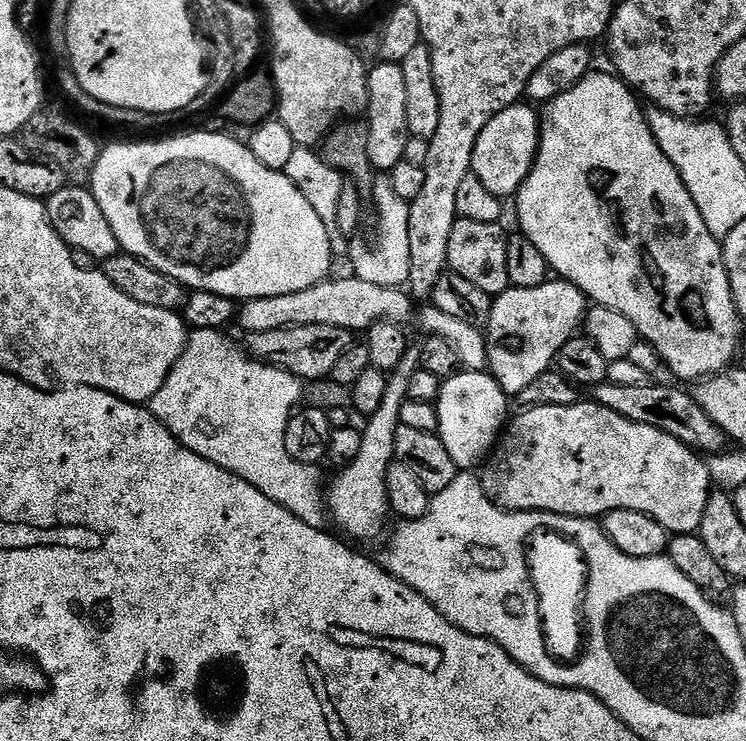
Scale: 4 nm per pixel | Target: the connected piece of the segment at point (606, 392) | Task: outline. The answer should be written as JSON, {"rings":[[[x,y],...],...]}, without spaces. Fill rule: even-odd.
{"rings":[[[605,382],[595,385],[591,392],[591,399],[604,408],[613,409],[615,413],[639,424],[654,426],[701,453],[719,454],[727,449],[728,439],[725,432],[698,406],[695,397],[689,391],[686,393],[676,388],[654,386],[649,383],[618,386]]]}

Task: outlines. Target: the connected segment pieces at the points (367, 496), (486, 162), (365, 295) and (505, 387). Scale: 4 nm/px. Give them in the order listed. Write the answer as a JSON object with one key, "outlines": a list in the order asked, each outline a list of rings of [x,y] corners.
{"outlines":[[[[410,346],[398,364],[395,371],[388,376],[386,395],[382,398],[382,406],[372,416],[367,417],[362,431],[362,454],[354,458],[354,462],[347,465],[336,476],[336,481],[331,481],[326,492],[326,508],[336,519],[336,524],[345,532],[345,537],[356,540],[376,540],[384,532],[384,527],[390,521],[390,509],[388,506],[388,471],[393,460],[396,459],[394,450],[394,434],[400,425],[402,406],[408,399],[410,390],[410,378],[414,378],[416,371],[421,368],[420,348]]],[[[528,102],[512,104],[506,110],[494,114],[494,118],[490,118],[490,122],[486,122],[486,127],[482,130],[482,134],[478,134],[478,142],[474,146],[471,175],[476,176],[478,182],[482,182],[482,186],[486,186],[486,190],[490,190],[490,194],[501,198],[515,197],[519,193],[521,186],[526,182],[530,170],[535,166],[536,155],[540,149],[541,122],[541,117],[535,110],[537,111]]],[[[349,275],[349,280],[335,280],[329,278],[310,286],[306,290],[294,290],[294,294],[278,294],[274,298],[258,298],[257,300],[243,301],[238,312],[238,324],[244,327],[245,333],[261,332],[262,330],[282,330],[294,326],[338,326],[346,328],[353,334],[367,333],[369,328],[385,320],[391,324],[407,325],[412,316],[414,300],[403,287],[378,286],[371,282],[364,282],[355,275]]],[[[549,278],[542,286],[509,287],[492,301],[486,325],[488,366],[501,390],[516,398],[530,382],[542,378],[557,363],[562,346],[581,331],[590,301],[578,286],[563,278]]]]}

